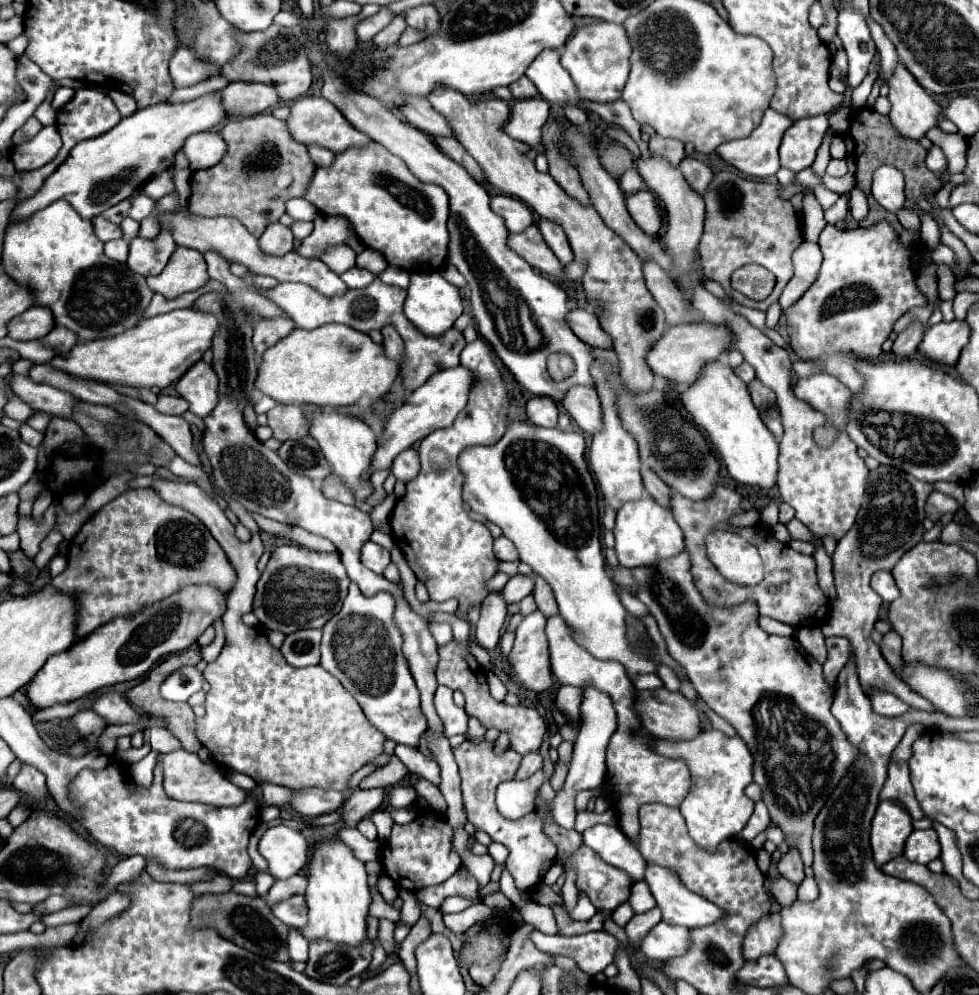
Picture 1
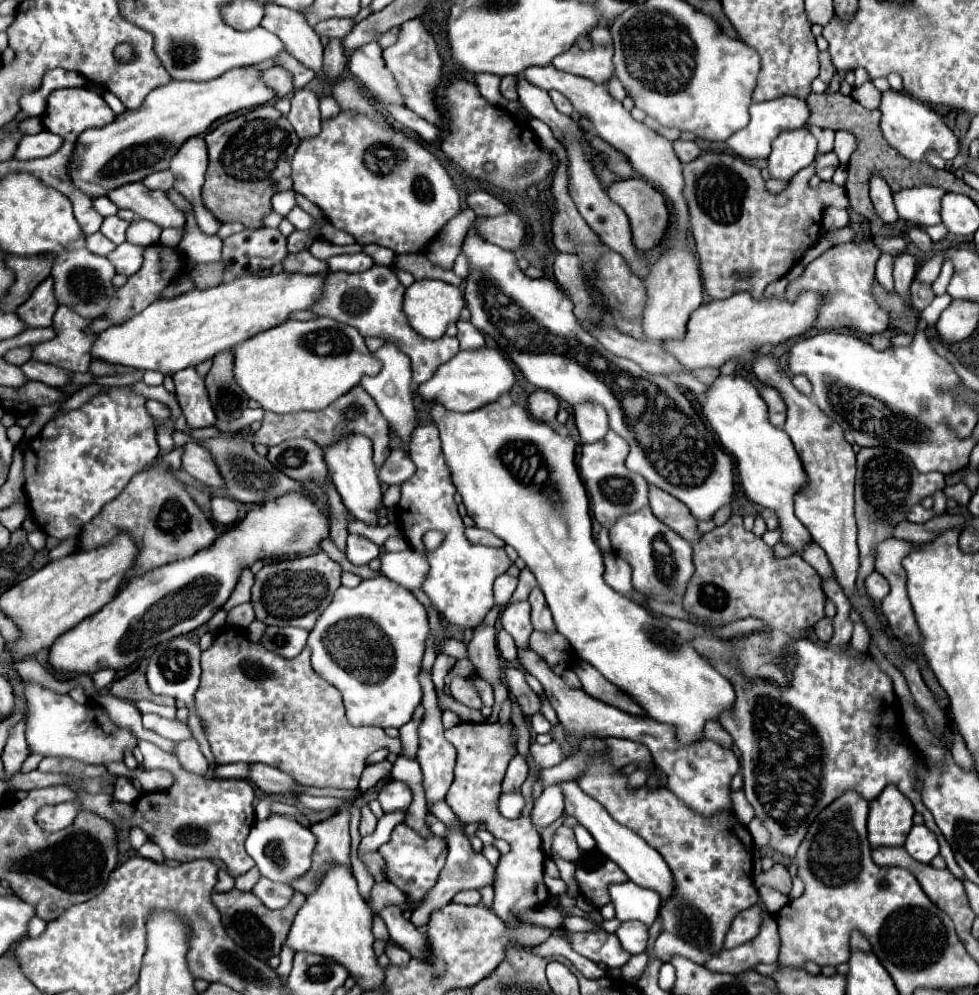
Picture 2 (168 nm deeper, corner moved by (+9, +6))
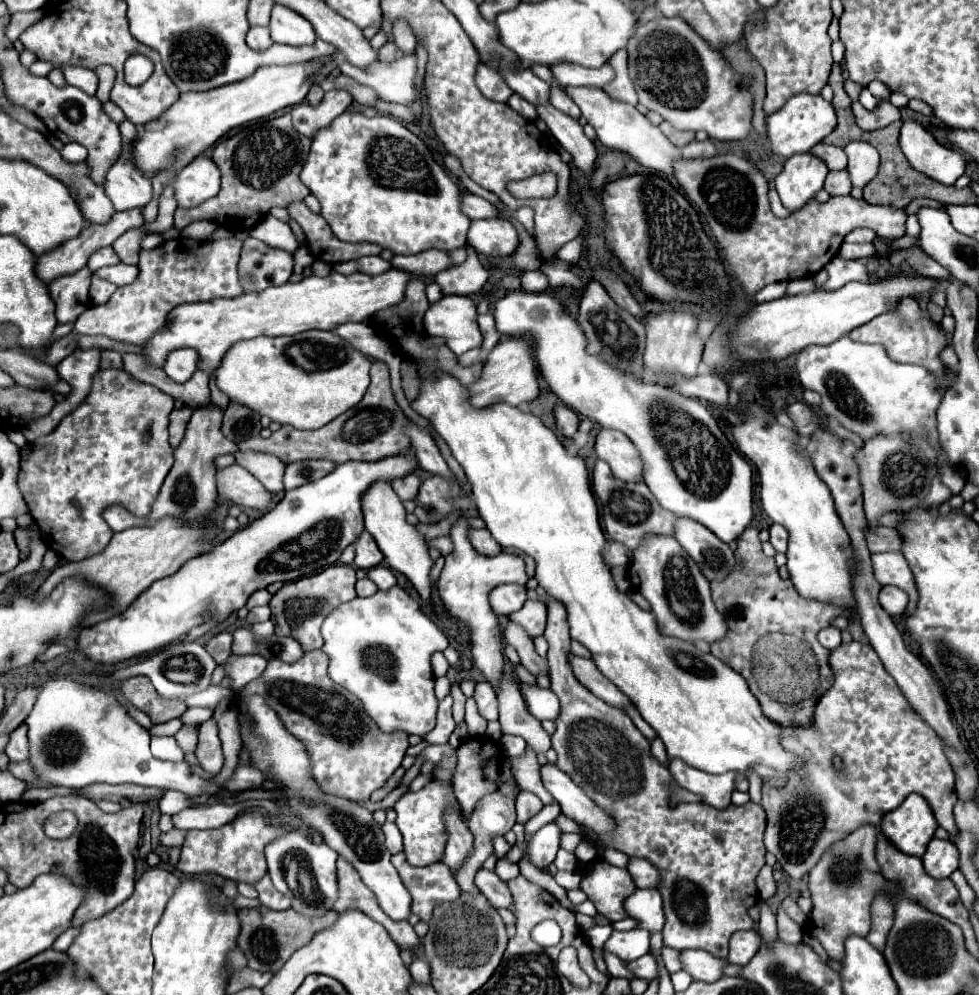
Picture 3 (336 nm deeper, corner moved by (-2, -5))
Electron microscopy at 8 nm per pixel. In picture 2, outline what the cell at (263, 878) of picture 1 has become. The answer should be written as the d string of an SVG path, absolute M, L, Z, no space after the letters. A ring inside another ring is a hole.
M271 815L263 821L257 821L249 831L249 837L245 841L245 851L249 853L249 857L255 861L255 865L259 869L253 867L245 875L235 877L235 887L241 891L251 891L261 875L271 881L279 881L279 883L289 883L289 881L301 877L311 867L313 847L315 847L315 835L291 817ZM259 871L261 871L261 875L259 875Z

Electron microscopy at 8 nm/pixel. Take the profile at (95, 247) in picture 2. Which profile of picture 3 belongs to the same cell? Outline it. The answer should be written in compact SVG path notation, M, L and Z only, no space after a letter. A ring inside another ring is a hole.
M106 246L106 248L100 248L98 252L94 252L92 256L90 256L90 260L88 260L88 268L92 270L92 272L96 272L98 268L102 268L102 266L112 266L112 264L118 264L120 262L120 258L118 258L118 254L110 248L110 246Z

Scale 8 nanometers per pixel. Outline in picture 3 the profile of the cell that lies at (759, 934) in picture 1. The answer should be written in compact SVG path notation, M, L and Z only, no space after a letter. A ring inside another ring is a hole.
M756 930L736 932L730 938L728 962L738 964L738 966L746 966L752 960L752 956L758 952L758 948L760 948L760 936L756 934Z

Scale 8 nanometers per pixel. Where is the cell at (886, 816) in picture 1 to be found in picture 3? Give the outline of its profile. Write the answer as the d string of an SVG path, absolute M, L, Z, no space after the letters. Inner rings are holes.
M910 794L902 802L902 806L882 818L880 826L886 838L894 846L898 846L898 850L912 856L924 854L928 842L938 828L930 804L920 794Z

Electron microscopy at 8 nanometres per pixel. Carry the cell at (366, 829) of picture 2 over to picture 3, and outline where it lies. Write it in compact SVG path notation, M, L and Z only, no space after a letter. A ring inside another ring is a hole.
M386 822L386 824L382 826L382 830L384 830L384 834L386 834L386 848L388 848L392 854L402 852L404 846L402 846L402 834L400 834L398 826Z

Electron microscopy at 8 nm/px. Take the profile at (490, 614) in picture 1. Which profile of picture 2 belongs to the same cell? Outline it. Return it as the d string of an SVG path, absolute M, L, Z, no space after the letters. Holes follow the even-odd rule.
M479 625L473 639L467 645L469 659L473 661L479 675L487 681L501 681L501 659L495 649L495 629L489 625Z

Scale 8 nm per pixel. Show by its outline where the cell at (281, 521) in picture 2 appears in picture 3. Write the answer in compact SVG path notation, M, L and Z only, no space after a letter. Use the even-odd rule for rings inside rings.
M414 448L406 450L402 458L384 458L382 462L344 462L338 464L334 472L324 476L322 480L310 482L306 486L294 488L284 494L284 498L262 518L254 520L250 526L240 528L234 536L224 540L218 546L212 546L202 556L188 560L176 574L154 582L146 592L142 592L124 612L112 616L110 620L102 620L94 626L82 628L78 636L80 650L96 664L116 664L142 654L152 654L180 636L186 636L194 626L200 626L208 620L224 620L232 612L240 610L248 596L260 588L266 588L272 582L294 582L302 576L310 576L334 562L338 562L340 554L346 546L350 546L364 532L364 514L362 514L362 496L374 482L388 482L396 478L404 478L418 470L418 460L414 456Z

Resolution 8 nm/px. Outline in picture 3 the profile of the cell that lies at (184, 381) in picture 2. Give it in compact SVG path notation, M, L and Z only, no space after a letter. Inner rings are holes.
M216 406L194 410L192 420L186 428L186 436L182 444L178 446L178 450L174 452L176 462L164 480L164 486L158 494L158 500L152 506L152 512L146 518L136 518L124 506L114 504L102 512L102 518L106 520L106 524L114 532L122 532L132 526L144 526L144 524L152 526L162 516L176 516L176 518L184 518L186 522L198 522L206 514L212 514L212 510L216 508L216 496L218 496L216 492L216 470L218 468L214 466L214 460L220 454L234 454L238 450L236 442L230 442L220 432L220 424L222 424L222 412Z

